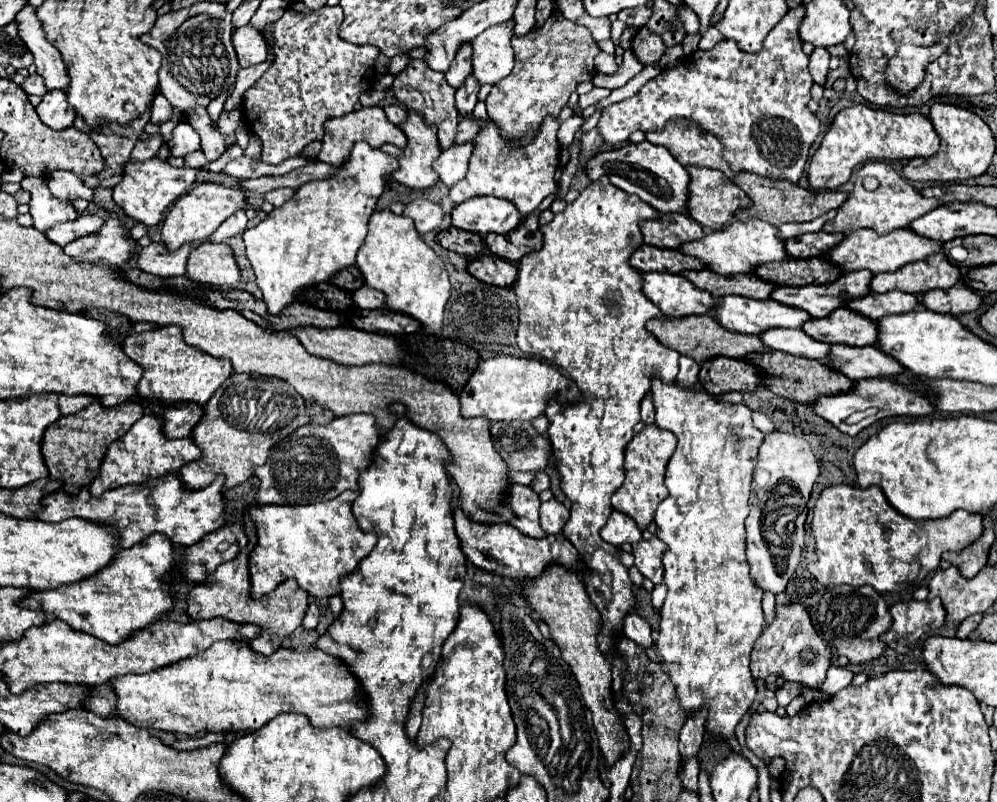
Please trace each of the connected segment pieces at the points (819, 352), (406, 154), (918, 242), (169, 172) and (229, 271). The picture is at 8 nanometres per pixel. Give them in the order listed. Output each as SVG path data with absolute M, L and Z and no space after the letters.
M768 328L758 336L762 344L770 350L802 356L802 358L816 358L822 360L830 352L830 344L816 342L808 334L804 334L800 328Z
M408 110L408 118L406 122L400 124L400 128L404 130L406 138L408 138L408 144L406 148L398 148L398 146L392 146L392 144L386 144L382 146L380 150L394 156L398 162L400 162L400 170L392 174L392 178L402 184L402 186L408 186L408 188L416 188L416 190L422 190L422 188L432 188L436 182L438 182L438 174L434 172L432 168L432 162L436 160L436 156L442 152L440 146L438 146L438 138L436 138L436 128L434 126L428 126L422 118L420 112L414 112L414 110Z
M866 228L866 230L854 230L850 234L846 234L844 240L840 244L836 244L836 248L832 248L824 256L830 260L830 264L838 264L838 268L842 268L842 272L870 270L872 274L880 274L880 272L894 272L894 270L902 268L904 264L924 260L926 256L930 256L934 252L940 252L940 250L942 250L940 242L926 240L926 238L914 234L908 228L894 230L894 232L888 232L884 236Z
M150 158L146 162L138 160L128 160L122 182L118 182L112 188L112 198L114 202L134 220L146 224L146 226L156 226L162 220L164 210L182 194L188 192L188 188L194 184L196 170L194 168L174 168L166 160L160 158Z
M204 242L190 252L186 264L186 278L196 284L230 290L236 288L240 280L240 270L236 266L230 246Z

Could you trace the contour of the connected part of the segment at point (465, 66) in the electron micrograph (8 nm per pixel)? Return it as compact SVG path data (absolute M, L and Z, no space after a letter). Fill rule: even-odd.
M462 44L460 52L456 54L452 66L450 66L448 72L446 72L446 82L448 82L452 88L456 88L456 90L458 90L458 88L466 82L466 78L472 74L470 56L472 56L470 44Z

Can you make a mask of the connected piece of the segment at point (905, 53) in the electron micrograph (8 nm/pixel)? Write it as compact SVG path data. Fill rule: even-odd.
M944 38L928 48L912 44L900 45L898 52L886 66L886 82L900 94L909 93L922 82L926 66L942 56L946 44L948 40Z

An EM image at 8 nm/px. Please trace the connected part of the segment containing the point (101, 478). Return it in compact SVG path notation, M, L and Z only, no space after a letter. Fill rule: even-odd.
M144 414L120 440L110 444L100 464L100 472L88 490L92 496L100 496L106 490L120 488L126 484L144 484L148 480L154 480L166 474L176 474L184 464L200 458L202 458L202 452L192 438L166 440L166 436L162 434L162 420L152 414Z

